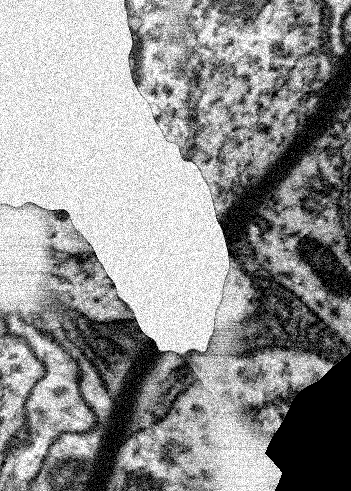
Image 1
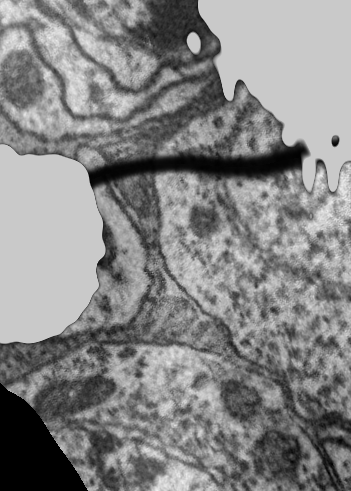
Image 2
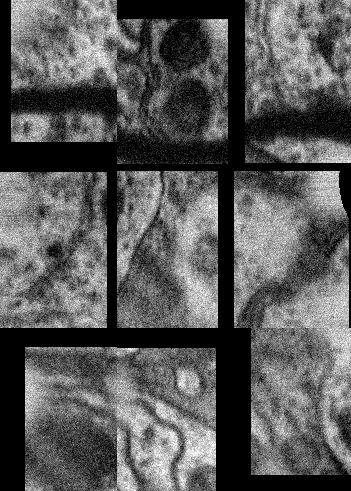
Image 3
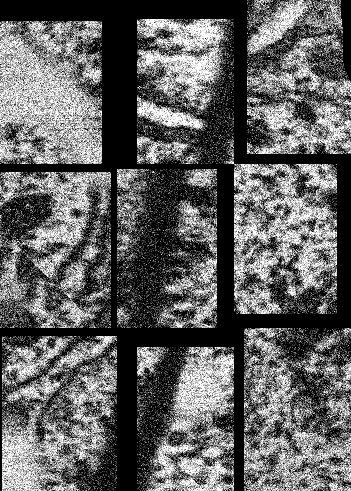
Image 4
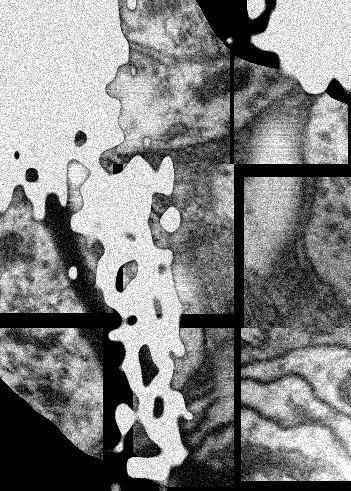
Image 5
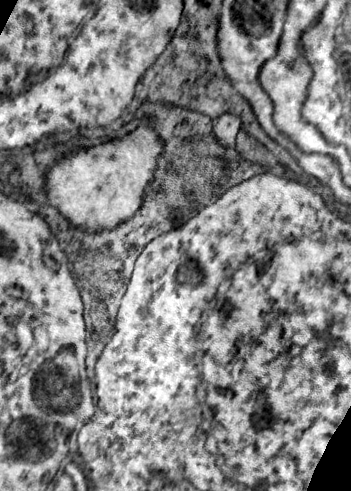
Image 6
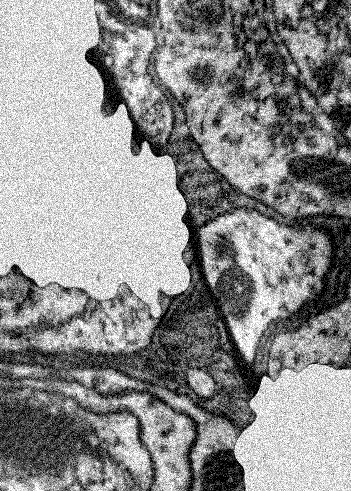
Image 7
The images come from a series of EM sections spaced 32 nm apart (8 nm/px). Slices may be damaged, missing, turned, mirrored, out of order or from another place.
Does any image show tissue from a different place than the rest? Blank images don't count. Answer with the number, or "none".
4

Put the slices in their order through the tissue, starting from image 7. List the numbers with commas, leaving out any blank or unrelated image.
7, 2, 3, 1, 6, 5

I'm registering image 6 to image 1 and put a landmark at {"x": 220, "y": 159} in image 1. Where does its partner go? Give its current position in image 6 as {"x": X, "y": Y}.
{"x": 165, "y": 337}

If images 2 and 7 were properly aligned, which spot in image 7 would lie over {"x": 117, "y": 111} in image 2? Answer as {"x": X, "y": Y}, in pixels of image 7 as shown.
{"x": 154, "y": 402}

